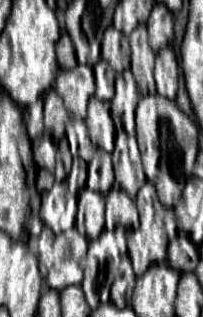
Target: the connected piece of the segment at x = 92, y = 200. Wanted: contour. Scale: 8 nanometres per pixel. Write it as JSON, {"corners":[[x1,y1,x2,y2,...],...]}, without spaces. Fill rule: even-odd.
{"corners":[[84,188,78,196,78,208,84,210,84,226,86,236,90,240,98,238,104,228,104,196]]}

